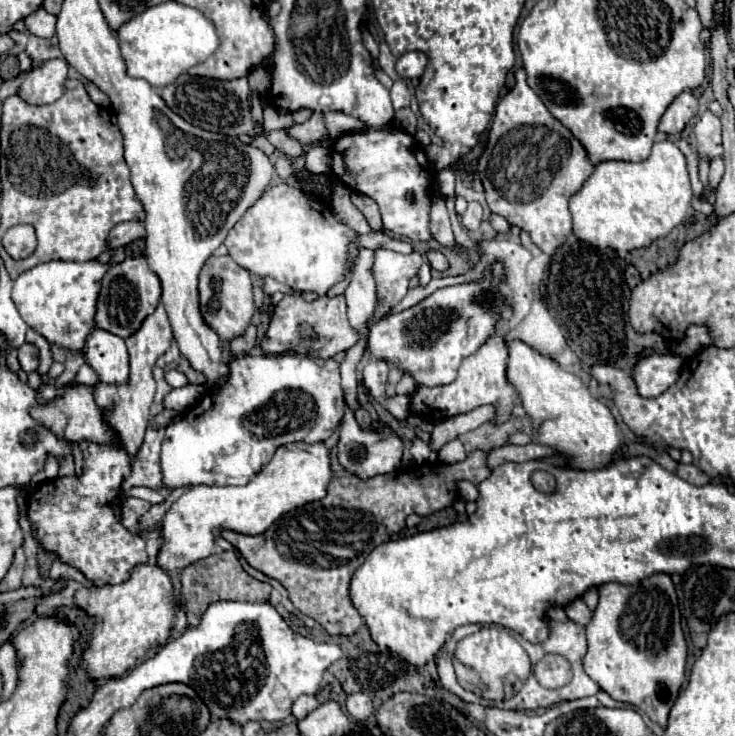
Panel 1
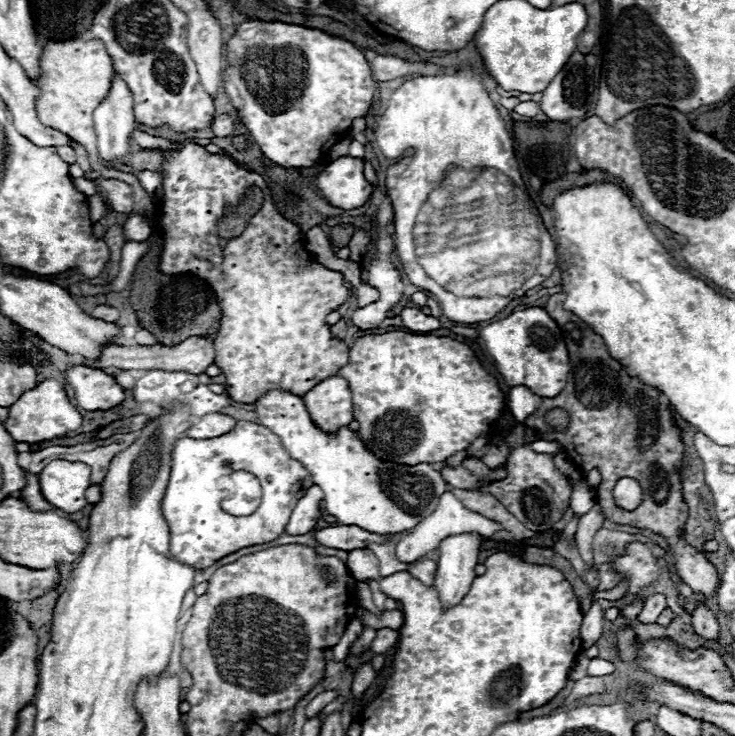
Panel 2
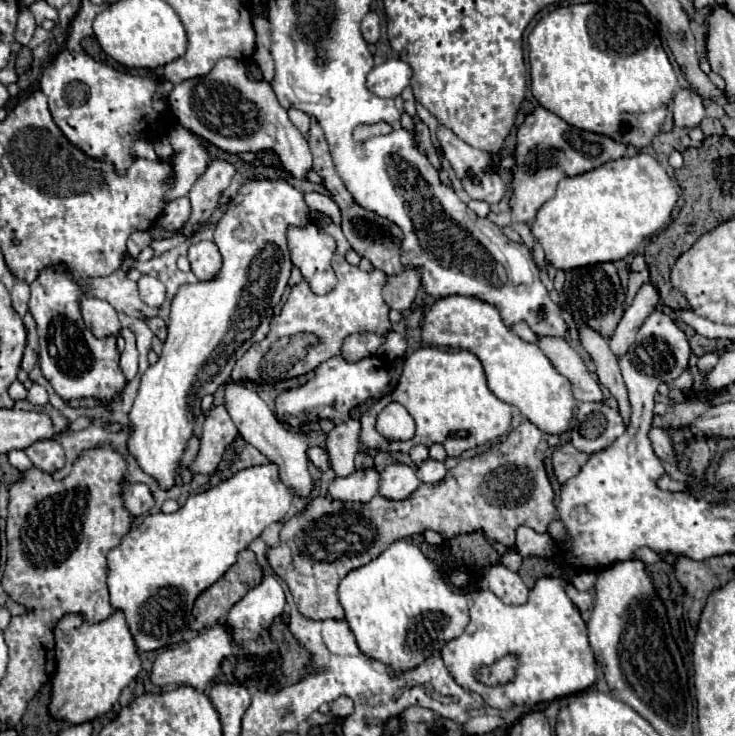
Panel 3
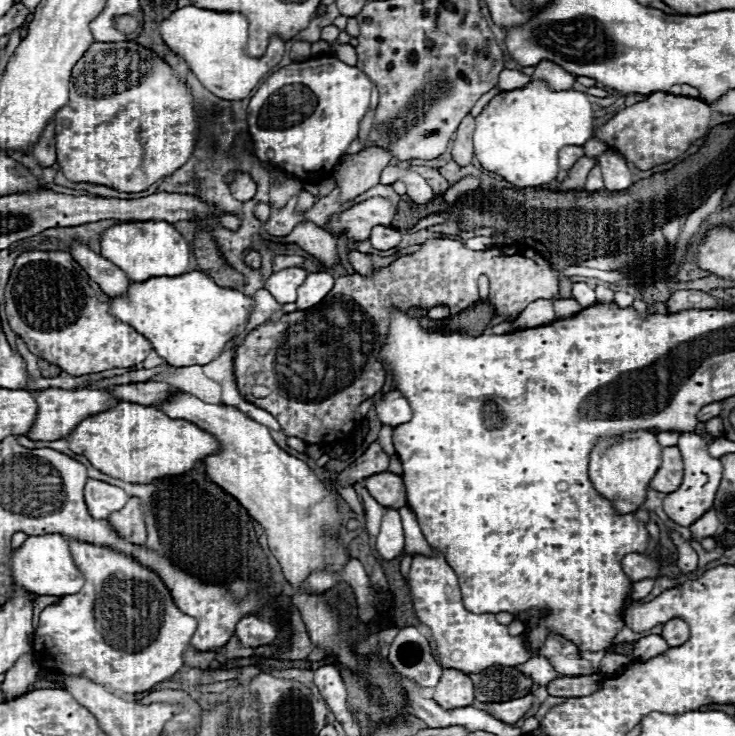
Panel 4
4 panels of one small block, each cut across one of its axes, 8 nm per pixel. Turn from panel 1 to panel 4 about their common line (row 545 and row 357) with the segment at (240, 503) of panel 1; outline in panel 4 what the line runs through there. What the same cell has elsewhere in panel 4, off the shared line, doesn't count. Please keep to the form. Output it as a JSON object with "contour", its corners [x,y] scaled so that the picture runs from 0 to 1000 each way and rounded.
{"contour":[[[253,370],[239,378],[177,383],[174,399],[150,405],[150,427],[199,457],[215,484],[237,497],[283,495],[291,489],[346,424],[346,405],[316,391],[294,389],[280,370]]]}

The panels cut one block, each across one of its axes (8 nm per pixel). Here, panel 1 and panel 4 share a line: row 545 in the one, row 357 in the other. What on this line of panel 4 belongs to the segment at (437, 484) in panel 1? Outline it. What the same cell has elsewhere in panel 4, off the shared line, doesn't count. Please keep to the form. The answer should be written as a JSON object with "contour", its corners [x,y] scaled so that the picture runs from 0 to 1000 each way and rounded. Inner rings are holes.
{"contour":[[[612,323],[582,326],[574,332],[569,342],[552,345],[533,356],[525,364],[509,370],[509,375],[498,378],[490,372],[463,375],[446,402],[419,421],[403,421],[386,427],[373,440],[359,440],[340,451],[329,470],[324,470],[316,481],[316,505],[321,524],[332,543],[343,546],[351,554],[362,554],[381,576],[389,592],[405,592],[416,603],[433,603],[441,592],[476,590],[490,576],[487,552],[517,533],[522,524],[522,495],[514,489],[517,473],[528,459],[531,429],[536,421],[558,421],[558,418],[590,418],[607,416],[612,427],[626,427],[650,410],[650,378],[661,372],[667,380],[667,413],[675,429],[683,429],[686,438],[702,435],[702,429],[716,418],[716,413],[727,408],[751,408],[759,405],[759,380],[748,364],[748,359],[724,337],[713,334],[688,334],[688,337],[664,337],[664,340],[634,340],[629,329]],[[340,524],[359,524],[367,530],[362,541],[348,541]]]}

